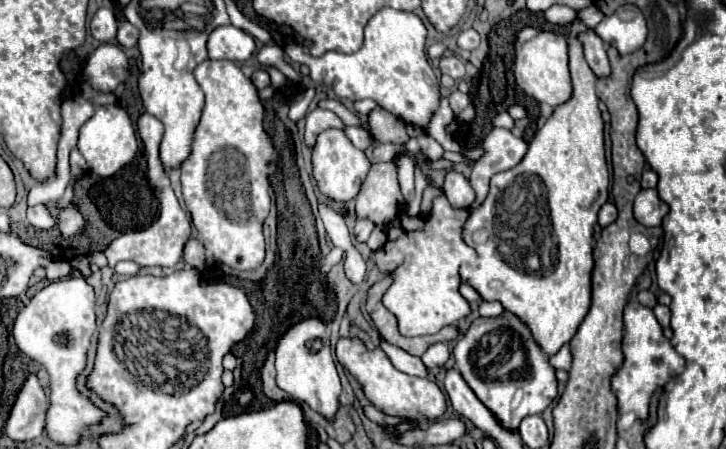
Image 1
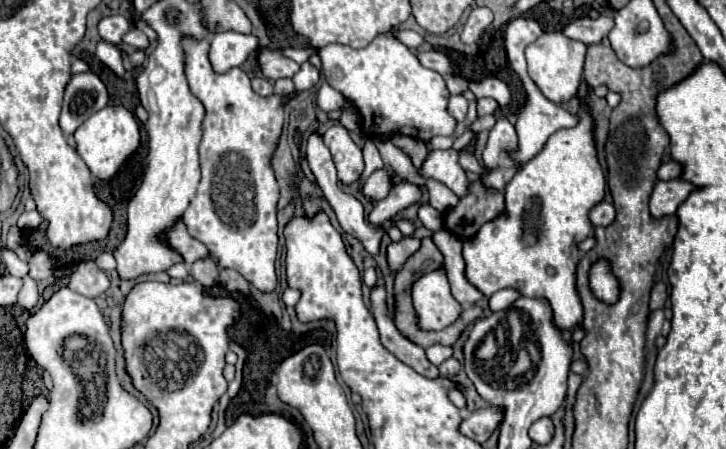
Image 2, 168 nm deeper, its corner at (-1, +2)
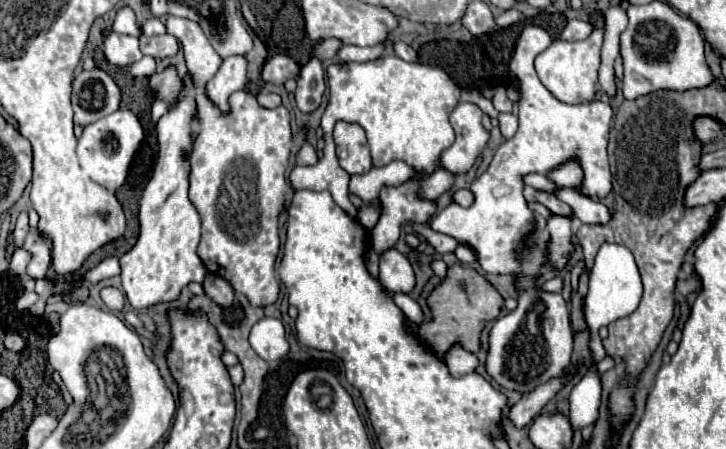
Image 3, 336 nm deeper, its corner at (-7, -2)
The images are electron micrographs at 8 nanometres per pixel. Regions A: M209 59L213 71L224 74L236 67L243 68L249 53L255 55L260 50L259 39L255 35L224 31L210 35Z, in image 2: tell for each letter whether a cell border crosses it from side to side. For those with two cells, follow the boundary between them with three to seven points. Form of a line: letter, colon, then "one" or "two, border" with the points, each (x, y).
A: one

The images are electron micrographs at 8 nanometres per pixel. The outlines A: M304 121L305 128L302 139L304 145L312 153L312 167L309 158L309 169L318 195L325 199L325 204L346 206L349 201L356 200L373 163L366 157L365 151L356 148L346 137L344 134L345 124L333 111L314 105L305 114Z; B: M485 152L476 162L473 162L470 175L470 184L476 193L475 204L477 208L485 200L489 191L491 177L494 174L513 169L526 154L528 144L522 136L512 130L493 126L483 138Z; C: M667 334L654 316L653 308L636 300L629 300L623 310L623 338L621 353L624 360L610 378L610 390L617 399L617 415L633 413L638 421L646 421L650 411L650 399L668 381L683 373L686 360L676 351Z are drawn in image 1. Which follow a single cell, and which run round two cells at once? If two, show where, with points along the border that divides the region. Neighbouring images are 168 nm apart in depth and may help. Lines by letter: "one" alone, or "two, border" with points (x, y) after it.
A: two, border (343, 130), (335, 127), (322, 130), (309, 149)
B: one
C: one

